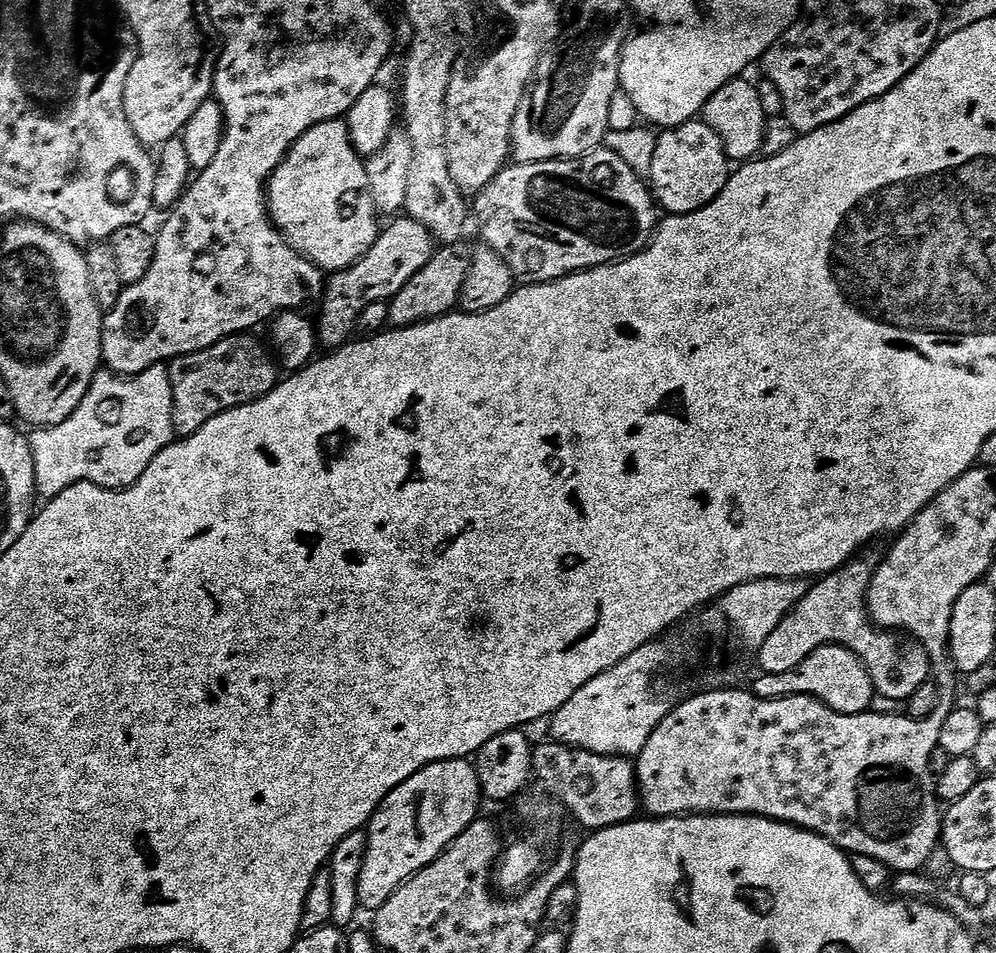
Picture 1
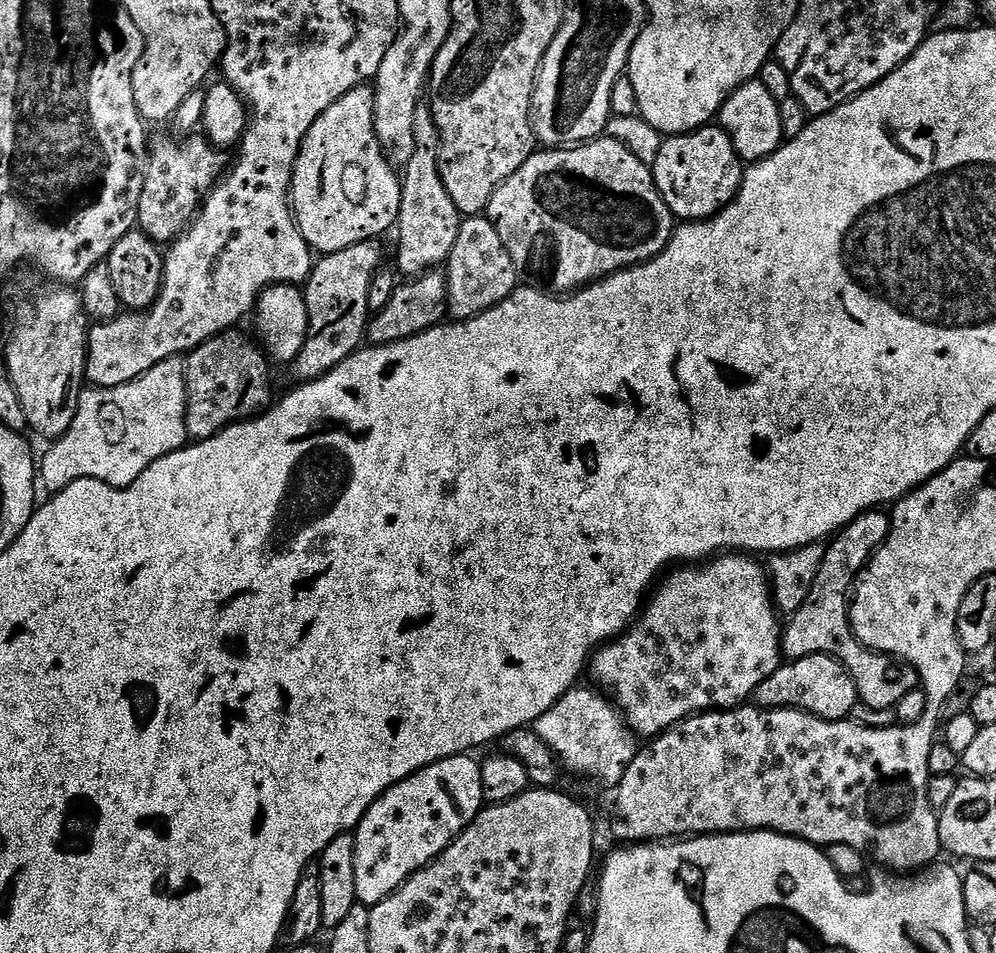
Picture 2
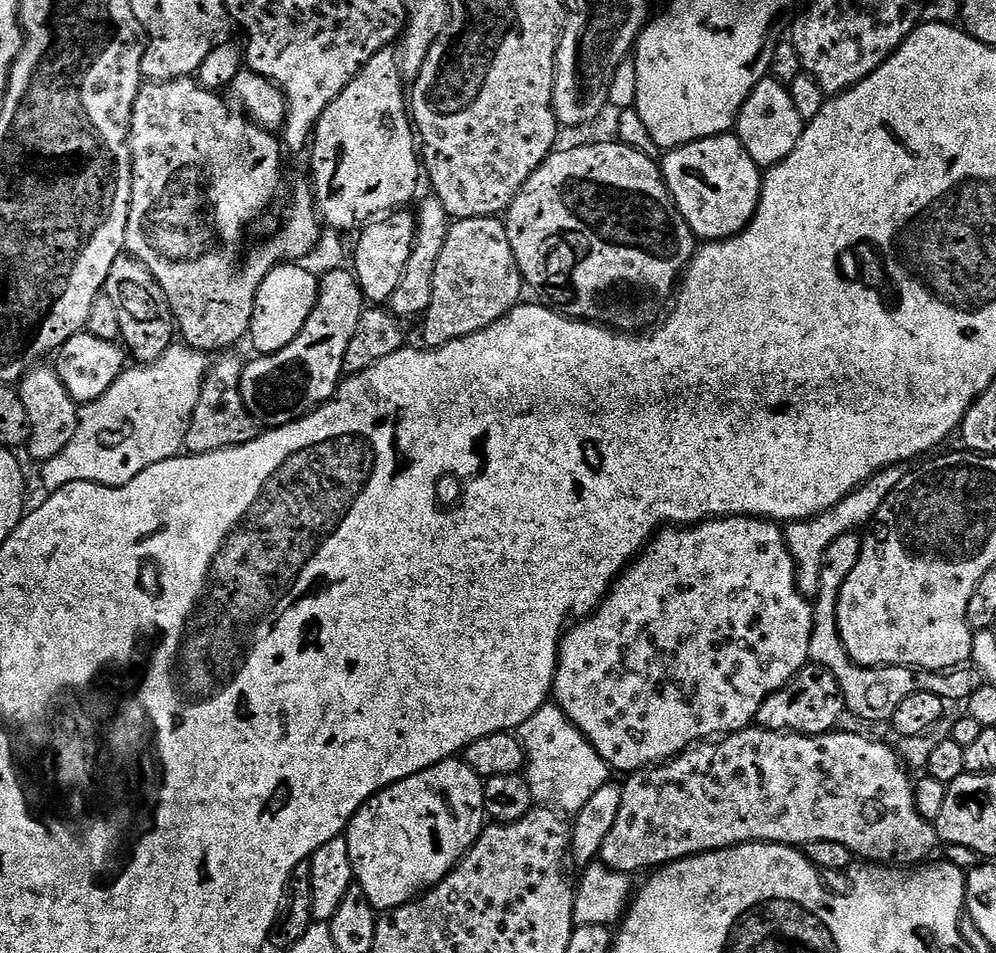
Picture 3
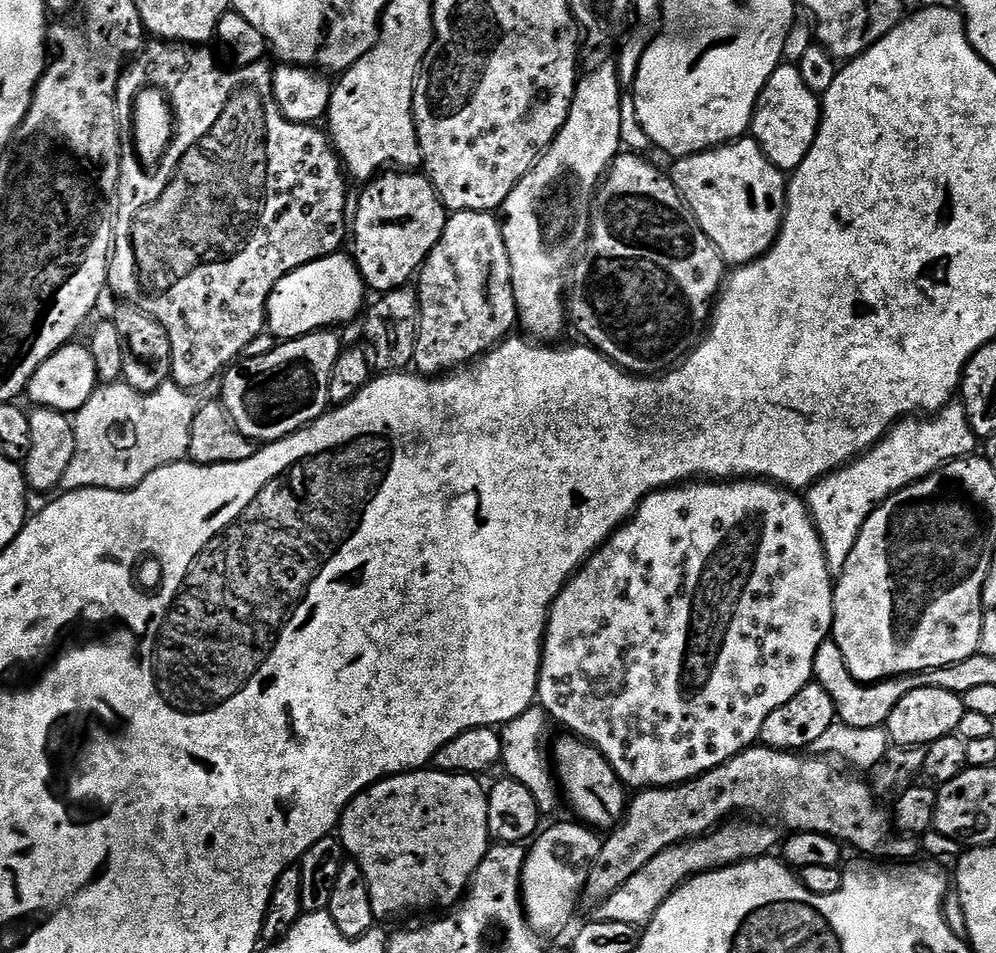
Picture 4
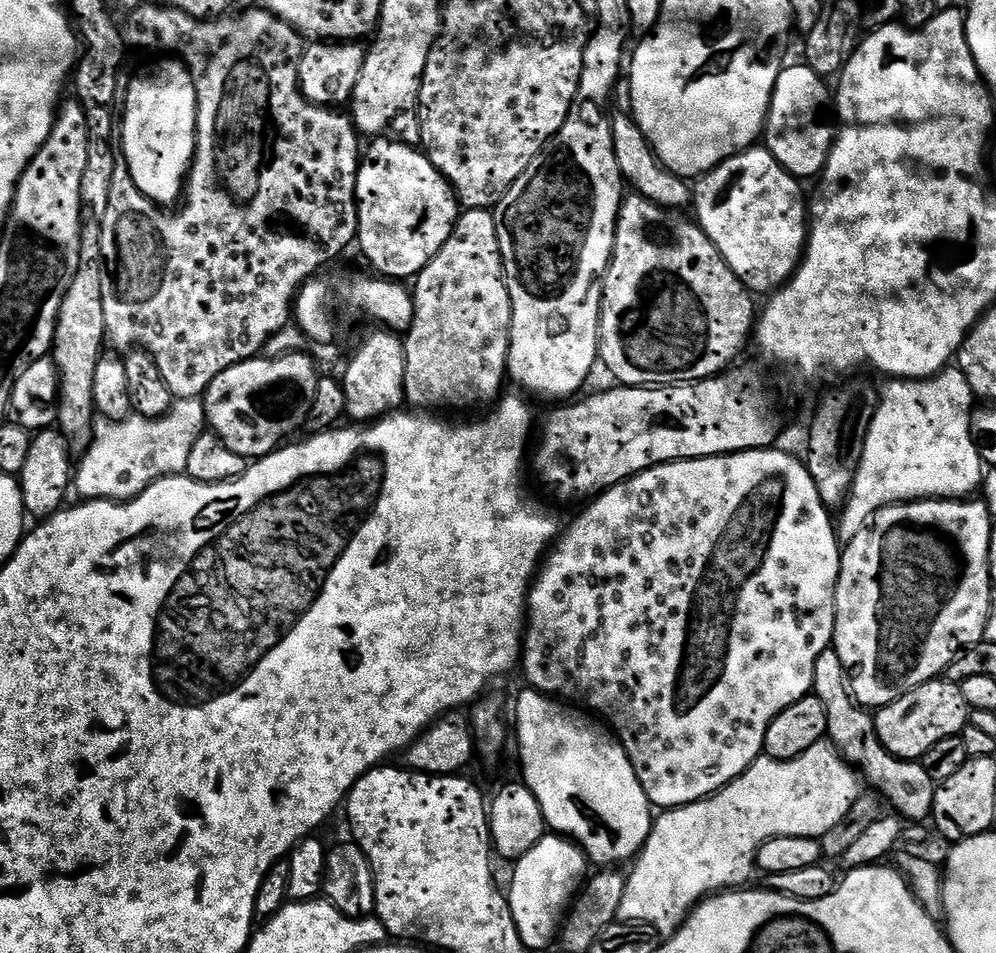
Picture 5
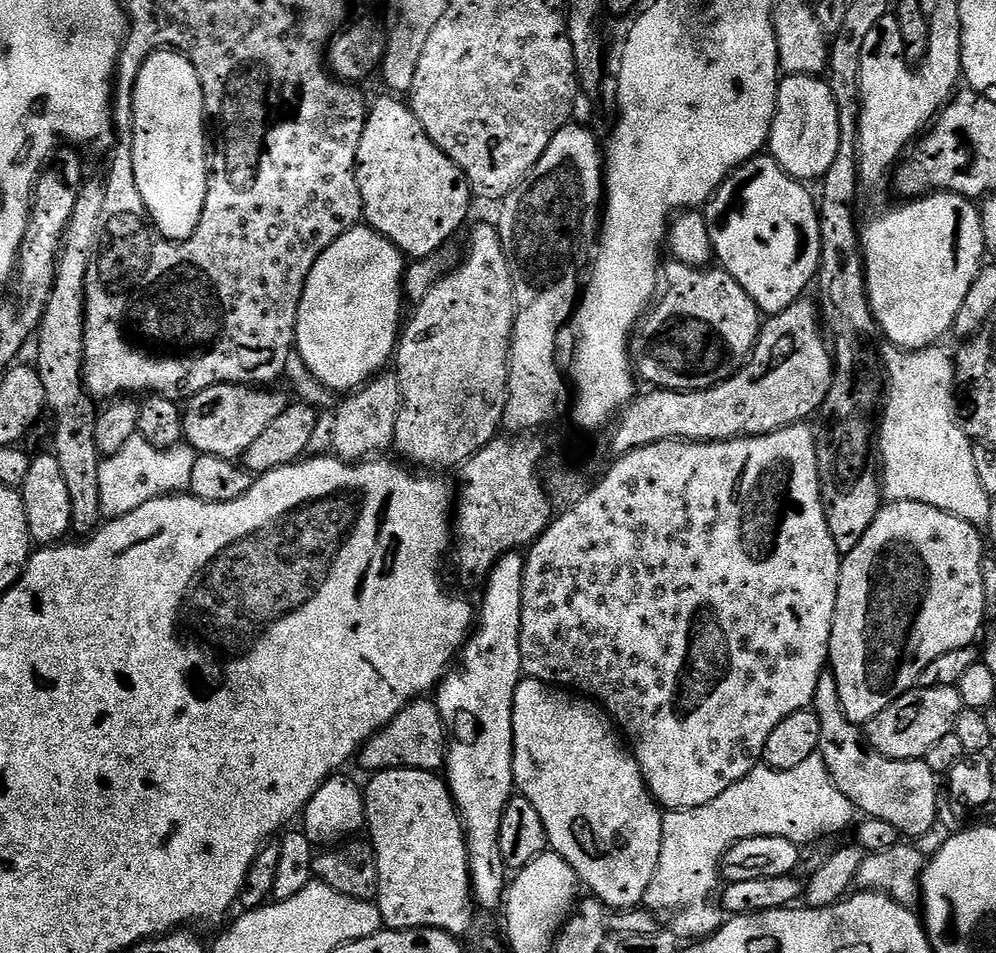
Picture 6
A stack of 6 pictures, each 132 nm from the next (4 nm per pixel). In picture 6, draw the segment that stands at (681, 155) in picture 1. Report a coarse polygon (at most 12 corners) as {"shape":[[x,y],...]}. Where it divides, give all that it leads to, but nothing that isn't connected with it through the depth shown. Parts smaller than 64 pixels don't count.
{"shape":[[771,155],[703,209],[719,267],[776,316],[813,287],[820,213]]}

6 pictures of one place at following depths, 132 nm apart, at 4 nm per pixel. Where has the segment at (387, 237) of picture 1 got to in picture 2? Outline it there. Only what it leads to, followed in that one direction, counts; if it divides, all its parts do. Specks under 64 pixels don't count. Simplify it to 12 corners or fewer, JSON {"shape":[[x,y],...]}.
{"shape":[[367,240],[321,255],[302,288],[297,381],[361,347],[384,252]]}

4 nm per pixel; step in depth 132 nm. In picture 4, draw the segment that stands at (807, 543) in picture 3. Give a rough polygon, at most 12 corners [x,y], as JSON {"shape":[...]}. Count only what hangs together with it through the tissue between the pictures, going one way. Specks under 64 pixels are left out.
{"shape":[[963,403],[894,424],[806,492],[838,574],[872,511],[977,451]]}

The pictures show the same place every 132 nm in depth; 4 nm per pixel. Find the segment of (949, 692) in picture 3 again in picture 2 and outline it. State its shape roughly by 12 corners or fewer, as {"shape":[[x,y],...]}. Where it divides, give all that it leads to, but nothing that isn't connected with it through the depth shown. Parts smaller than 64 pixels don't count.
{"shape":[[862,512],[827,541],[814,590],[782,632],[788,660],[833,656],[859,703],[893,710],[918,687],[871,652],[850,597],[892,528]]}

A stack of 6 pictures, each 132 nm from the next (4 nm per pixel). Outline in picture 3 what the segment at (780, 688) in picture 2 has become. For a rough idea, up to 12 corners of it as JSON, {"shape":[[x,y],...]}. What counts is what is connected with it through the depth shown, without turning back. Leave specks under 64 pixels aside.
{"shape":[[807,663],[770,694],[755,723],[771,732],[831,733],[842,686]]}

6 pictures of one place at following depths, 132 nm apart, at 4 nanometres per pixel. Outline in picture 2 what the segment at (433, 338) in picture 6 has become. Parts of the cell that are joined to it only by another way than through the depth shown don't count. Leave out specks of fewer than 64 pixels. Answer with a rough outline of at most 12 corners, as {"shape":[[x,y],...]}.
{"shape":[[487,215],[469,216],[448,255],[447,315],[472,320],[516,291]]}

